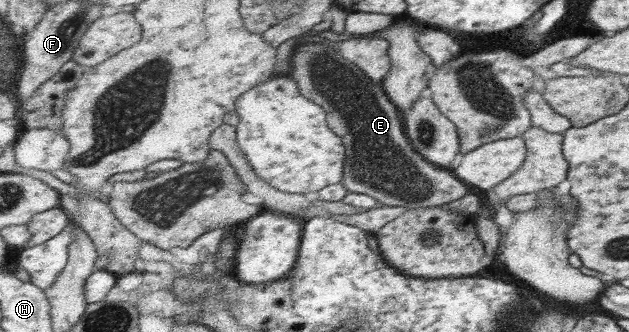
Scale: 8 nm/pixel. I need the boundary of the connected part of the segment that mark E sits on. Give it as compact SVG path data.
M314 39L312 49L298 49L296 48L292 54L292 72L290 75L297 81L297 85L301 90L302 94L305 94L307 98L312 101L318 101L318 105L326 105L325 109L330 113L330 127L343 139L346 146L346 161L345 161L345 179L342 181L345 188L349 192L363 193L372 197L375 197L378 202L383 205L391 207L406 207L407 210L421 209L421 208L432 208L432 207L443 207L446 203L452 203L452 201L458 201L464 196L468 195L470 187L464 180L456 179L450 171L446 171L446 168L437 166L434 162L428 161L417 149L414 149L413 143L410 139L409 129L406 127L406 112L398 109L398 106L392 103L390 97L387 96L386 88L377 86L376 82L367 75L366 72L362 72L352 61L345 59L339 52L338 48L324 47L324 43L318 45L318 41L324 41L324 39Z

